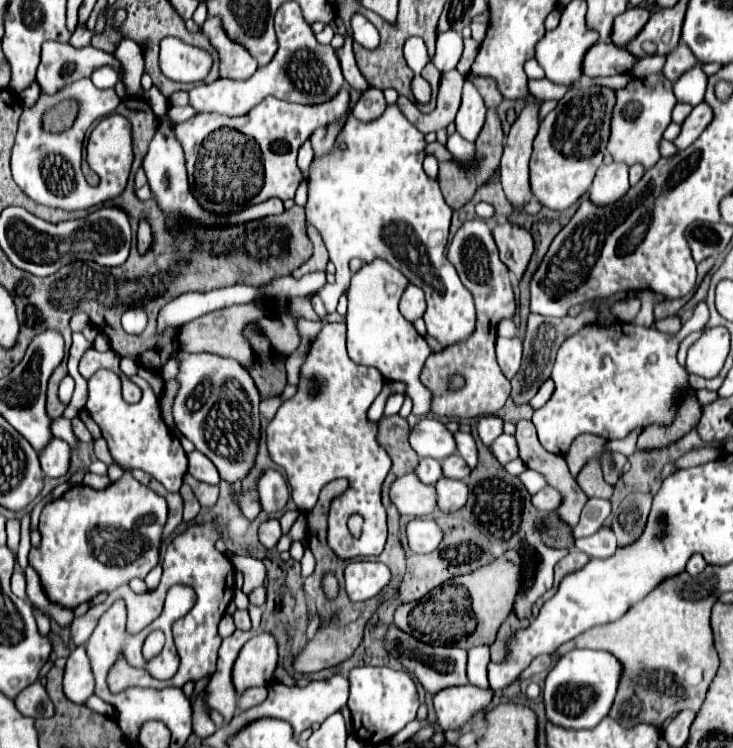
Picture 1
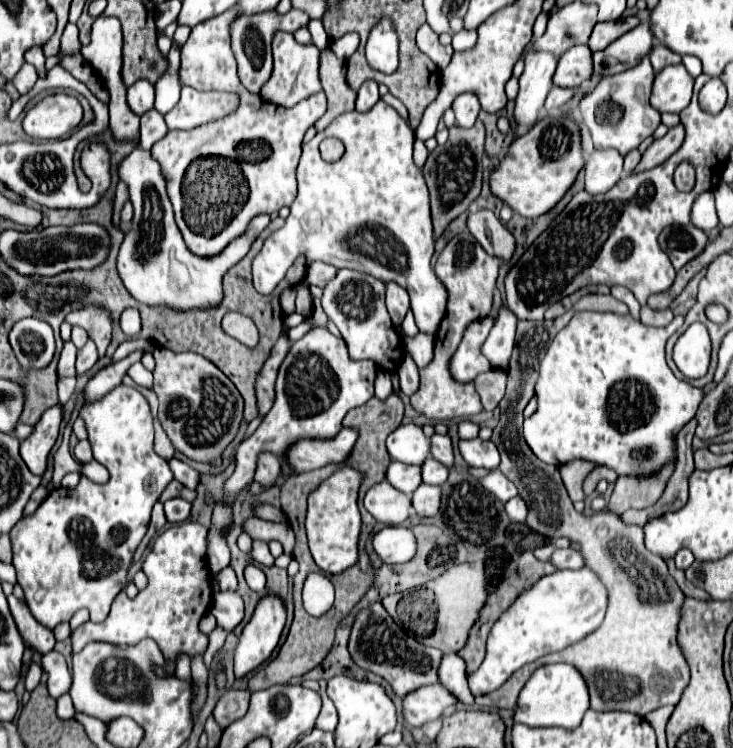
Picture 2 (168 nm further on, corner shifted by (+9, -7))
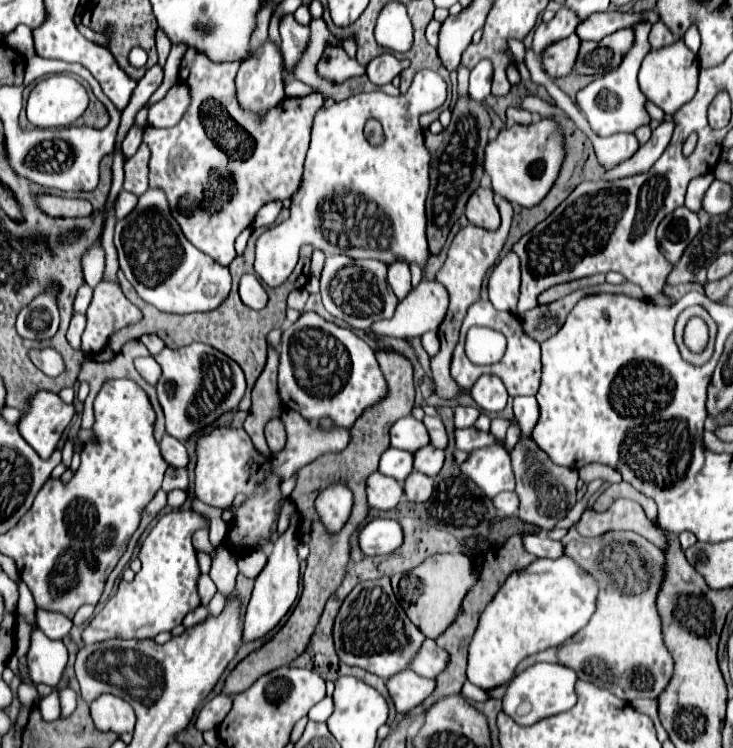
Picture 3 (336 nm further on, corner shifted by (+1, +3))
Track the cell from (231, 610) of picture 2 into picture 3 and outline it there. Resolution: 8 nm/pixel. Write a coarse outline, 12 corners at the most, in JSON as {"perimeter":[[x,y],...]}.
{"perimeter":[[224,546],[212,560],[210,578],[226,600],[236,596],[236,560]]}

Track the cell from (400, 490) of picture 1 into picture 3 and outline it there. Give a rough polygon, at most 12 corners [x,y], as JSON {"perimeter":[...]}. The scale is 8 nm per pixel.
{"perimeter":[[380,472],[368,476],[368,504],[394,510],[404,486]]}

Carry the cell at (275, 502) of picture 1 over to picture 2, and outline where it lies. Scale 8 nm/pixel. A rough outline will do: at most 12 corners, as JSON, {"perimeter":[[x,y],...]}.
{"perimeter":[[262,452],[254,480],[270,488],[282,472],[280,458]]}

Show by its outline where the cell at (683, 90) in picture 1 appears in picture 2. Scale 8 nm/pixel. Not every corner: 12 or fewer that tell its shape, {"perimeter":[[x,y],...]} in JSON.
{"perimeter":[[684,64],[660,70],[650,104],[680,114],[692,98],[694,78]]}

